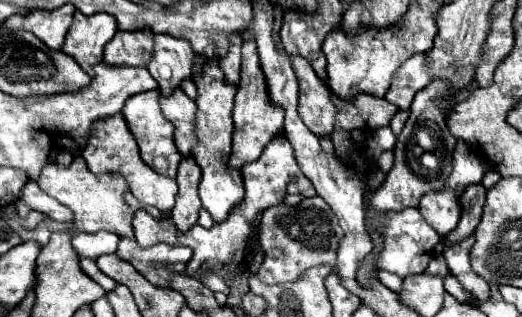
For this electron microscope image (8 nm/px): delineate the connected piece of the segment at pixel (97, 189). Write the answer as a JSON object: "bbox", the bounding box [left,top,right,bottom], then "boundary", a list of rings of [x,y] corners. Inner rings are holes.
{"bbox":[38,157,135,238],"boundary":[[[74,157],[70,165],[60,165],[60,163],[46,165],[40,173],[38,185],[44,193],[48,193],[56,201],[72,209],[76,229],[85,233],[110,231],[110,233],[122,233],[122,237],[135,238],[132,228],[134,211],[124,199],[128,185],[122,175],[114,175],[114,173],[94,175],[92,171],[88,171],[82,157]]]}

